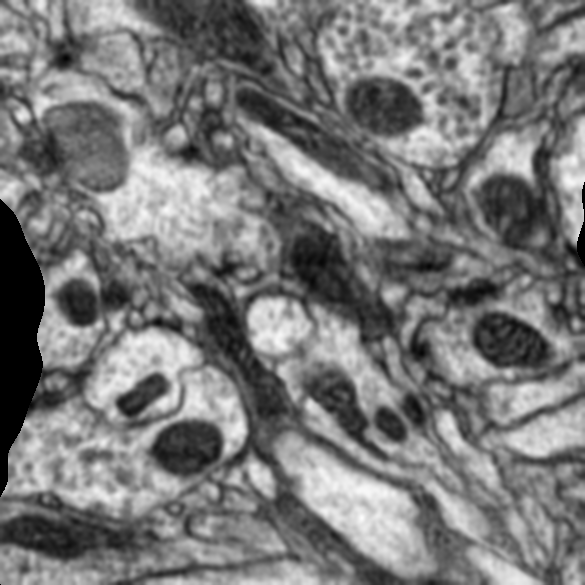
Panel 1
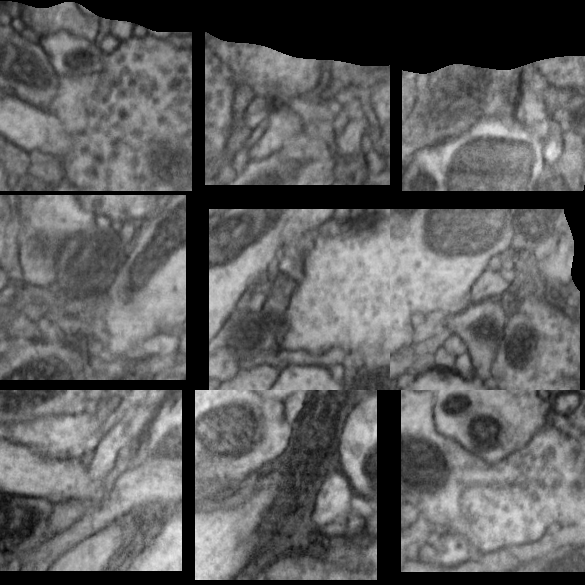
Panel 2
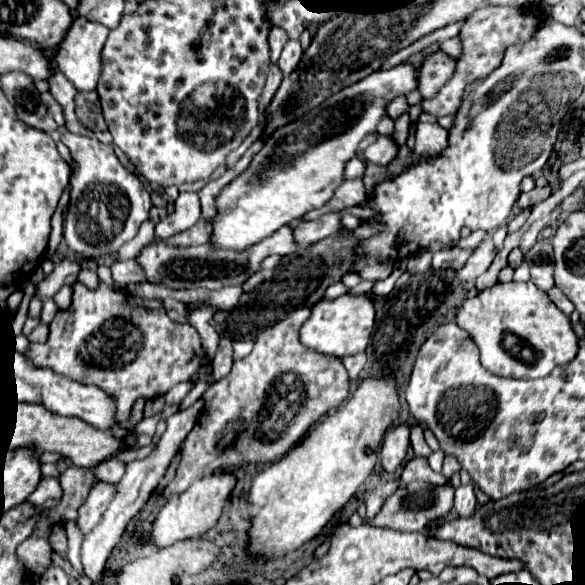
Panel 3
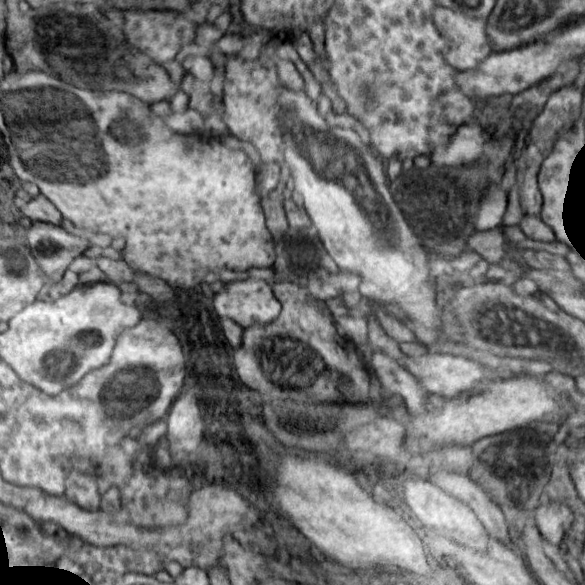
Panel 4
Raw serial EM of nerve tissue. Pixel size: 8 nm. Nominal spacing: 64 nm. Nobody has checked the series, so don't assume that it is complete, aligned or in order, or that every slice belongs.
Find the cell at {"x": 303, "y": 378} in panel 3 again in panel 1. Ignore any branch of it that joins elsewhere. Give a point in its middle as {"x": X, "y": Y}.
{"x": 335, "y": 389}

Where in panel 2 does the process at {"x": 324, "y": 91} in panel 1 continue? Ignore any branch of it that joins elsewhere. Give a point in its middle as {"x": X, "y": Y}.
{"x": 239, "y": 135}

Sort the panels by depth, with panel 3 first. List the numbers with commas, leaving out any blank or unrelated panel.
3, 1, 2, 4

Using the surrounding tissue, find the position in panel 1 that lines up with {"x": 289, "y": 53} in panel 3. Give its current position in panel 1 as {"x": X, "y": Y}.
{"x": 291, "y": 44}

